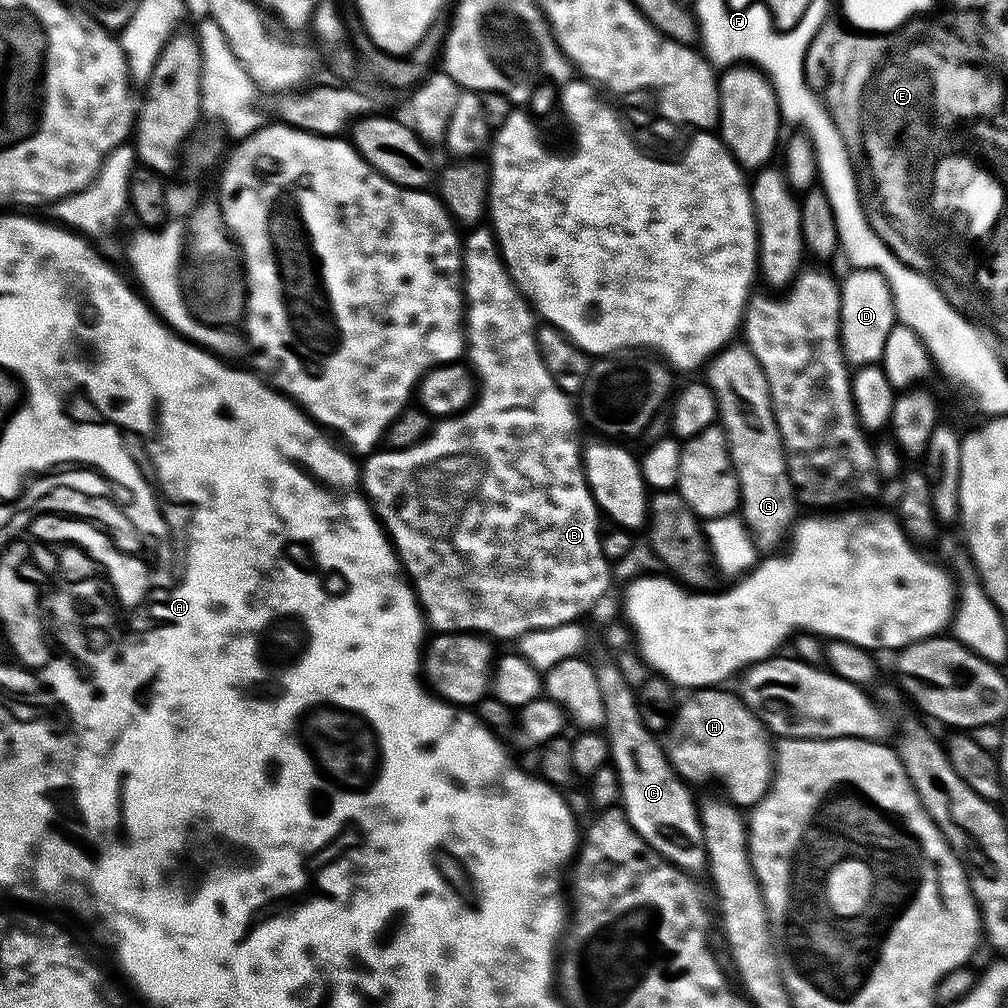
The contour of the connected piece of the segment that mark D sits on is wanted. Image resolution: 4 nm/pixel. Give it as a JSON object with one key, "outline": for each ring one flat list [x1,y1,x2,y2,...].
{"outline":[[857,268,840,284,840,344,852,366,876,366,884,359,886,338,896,320,892,291,875,268]]}

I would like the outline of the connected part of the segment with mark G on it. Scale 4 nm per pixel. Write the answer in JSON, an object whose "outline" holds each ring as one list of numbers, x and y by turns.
{"outline":[[733,342,721,348,708,361,707,372,706,383,716,396,718,420,728,437,728,453,732,455,732,466,740,480,742,519,757,549,779,549,776,547,785,543,797,523,798,501,792,491,792,479,788,476,784,443,780,441,776,416,772,413,772,395,766,374,744,342]]}

